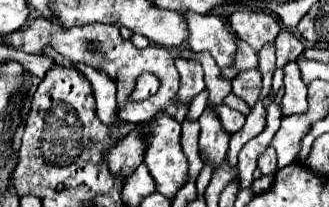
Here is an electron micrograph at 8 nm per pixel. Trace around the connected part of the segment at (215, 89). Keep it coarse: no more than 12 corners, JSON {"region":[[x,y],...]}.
{"region":[[182,49],[180,57],[194,59],[204,69],[208,103],[220,105],[232,91],[220,77],[212,55]]}

